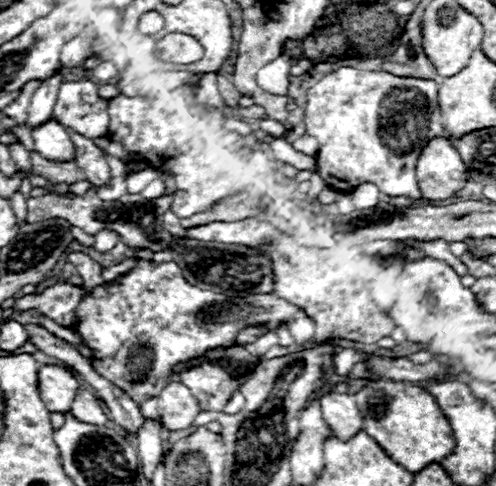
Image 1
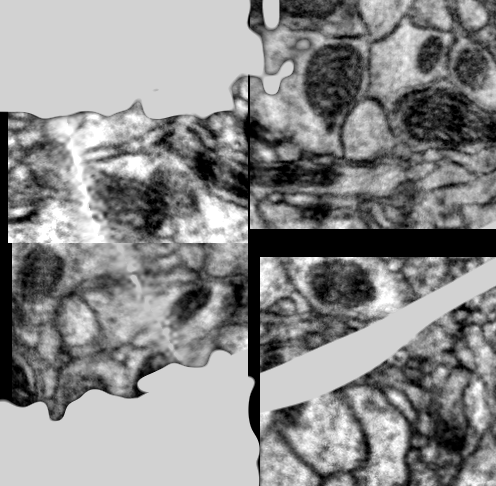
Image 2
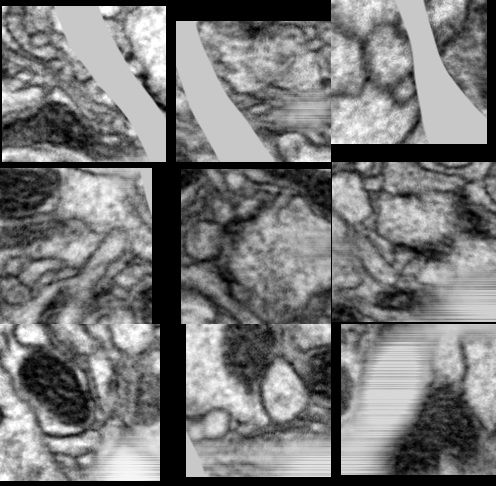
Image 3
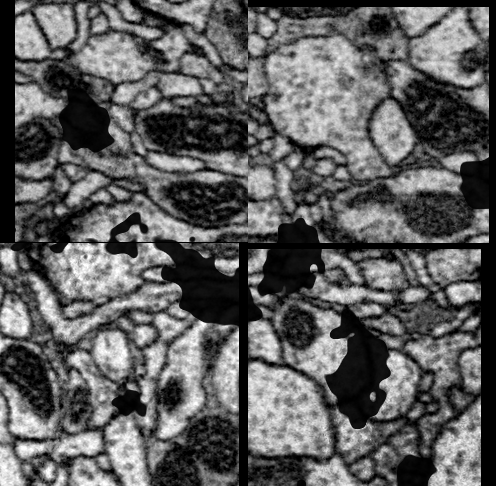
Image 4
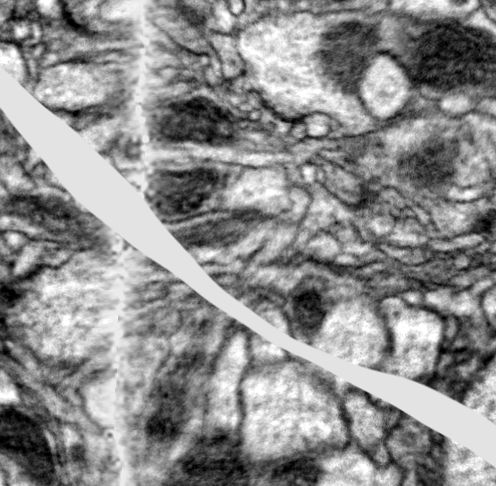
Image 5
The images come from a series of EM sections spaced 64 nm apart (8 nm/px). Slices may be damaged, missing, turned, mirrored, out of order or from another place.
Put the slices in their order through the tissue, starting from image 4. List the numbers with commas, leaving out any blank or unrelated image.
4, 5, 3, 1, 2

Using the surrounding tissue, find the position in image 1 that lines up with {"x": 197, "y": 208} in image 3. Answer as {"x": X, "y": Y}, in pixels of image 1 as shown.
{"x": 66, "y": 272}

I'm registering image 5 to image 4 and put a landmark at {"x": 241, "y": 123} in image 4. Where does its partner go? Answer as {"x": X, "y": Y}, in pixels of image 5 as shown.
{"x": 206, "y": 106}

